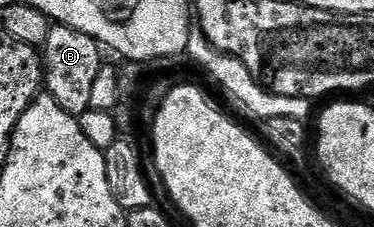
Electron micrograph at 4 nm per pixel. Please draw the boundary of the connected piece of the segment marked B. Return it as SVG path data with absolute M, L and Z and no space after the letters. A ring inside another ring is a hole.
M54 23L51 34L47 34L47 42L43 49L43 88L67 114L80 117L91 108L91 89L95 77L103 67L101 60L102 45L74 28L65 24Z

